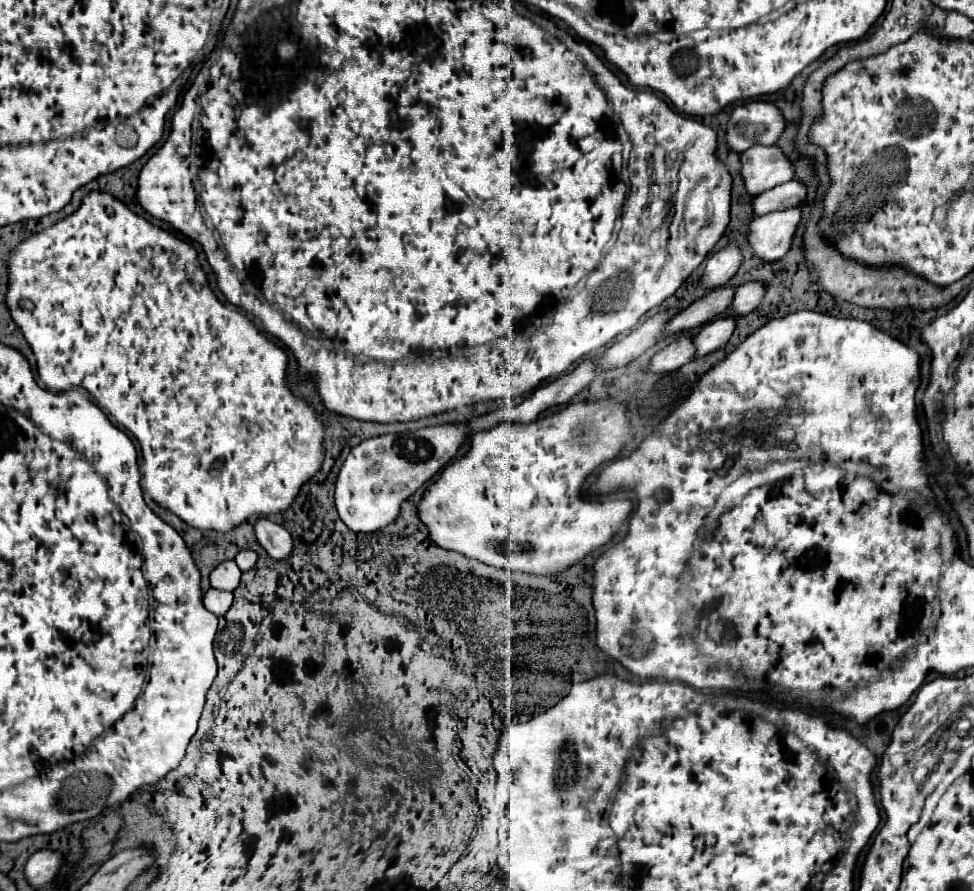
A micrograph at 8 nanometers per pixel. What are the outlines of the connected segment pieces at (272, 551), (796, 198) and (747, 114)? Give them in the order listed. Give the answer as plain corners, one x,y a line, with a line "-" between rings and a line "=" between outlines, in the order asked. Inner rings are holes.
260,517
254,531
256,531
260,545
268,551
268,555
272,559
276,559
276,561
290,559
292,549
294,549
294,541
292,541
292,535
282,525
276,525
270,519
=
788,181
784,185
778,185
774,189
768,189
754,197
754,213
766,215
772,211
784,211
790,207
796,207
804,201
806,187
800,181
=
750,101
734,107
726,141
730,149
744,153
752,145
774,145
786,129
782,111
770,101

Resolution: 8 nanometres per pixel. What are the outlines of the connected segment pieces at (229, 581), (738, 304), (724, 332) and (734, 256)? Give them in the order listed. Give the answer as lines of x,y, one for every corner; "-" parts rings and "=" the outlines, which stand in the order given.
224,561
210,573
210,585
220,591
234,591
240,583
240,575
242,571
234,561
=
750,281
750,283
740,285
738,293
734,295
734,301
730,305
732,313
742,317
742,315
754,311
762,303
764,293
766,293
766,283
764,281
=
732,315
718,317
718,319
712,319
710,323
706,323
706,327
702,327
694,337
694,343
698,347
696,357
708,355
708,353
716,351
718,347
724,347
728,343
730,335
734,333
734,329
736,329
736,317
732,317
=
732,243
726,249
714,253
706,263
706,269
702,275
702,285
706,285
708,289
726,285
740,269
742,259
744,259
742,251
736,249

